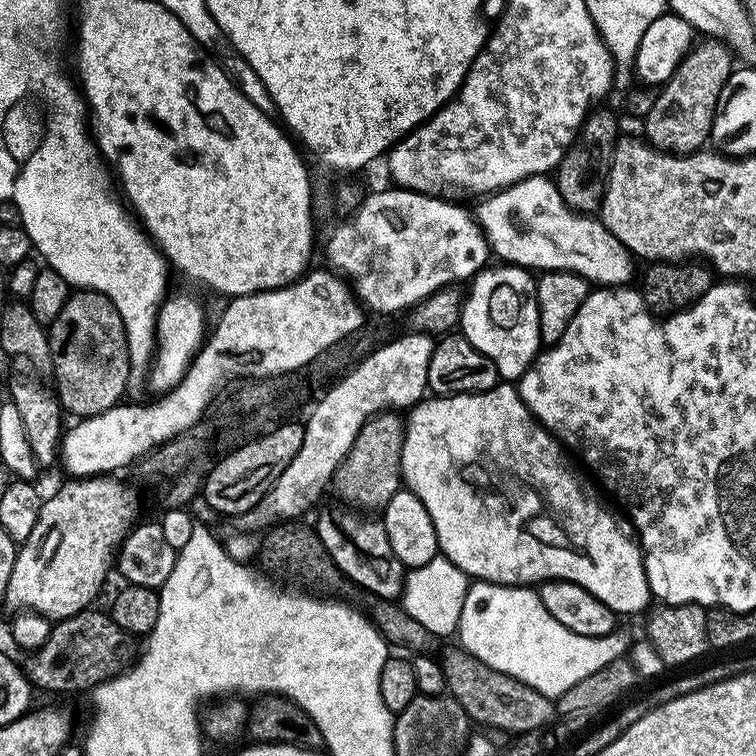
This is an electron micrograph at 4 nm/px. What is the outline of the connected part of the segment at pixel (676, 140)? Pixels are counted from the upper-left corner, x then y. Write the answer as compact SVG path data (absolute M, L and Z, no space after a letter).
M713 38L693 43L673 76L655 93L653 105L642 118L643 139L659 152L674 152L678 156L701 151L709 143L712 123L722 103L720 95L733 71L734 55L726 43Z

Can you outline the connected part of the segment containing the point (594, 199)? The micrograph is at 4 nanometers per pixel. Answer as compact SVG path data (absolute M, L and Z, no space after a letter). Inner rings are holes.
M604 106L597 107L584 119L584 125L580 127L575 142L569 146L562 162L554 169L554 179L562 198L577 212L592 214L599 209L600 199L604 196L604 181L608 168L612 165L612 152L616 149L617 139L615 114L607 112Z

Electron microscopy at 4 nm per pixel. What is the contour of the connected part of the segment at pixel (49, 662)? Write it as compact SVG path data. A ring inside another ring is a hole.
M85 610L55 621L42 646L24 656L22 671L33 689L45 688L48 692L76 692L79 688L91 690L103 680L115 676L133 659L134 651L128 645L130 640L122 626L118 626L107 611L92 611Z

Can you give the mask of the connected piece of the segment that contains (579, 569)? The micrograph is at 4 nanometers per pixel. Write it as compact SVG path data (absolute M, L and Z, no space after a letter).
M497 382L485 392L467 392L457 396L433 395L415 405L406 416L404 445L400 455L400 475L403 487L420 499L422 506L426 506L426 514L430 514L430 518L434 522L439 555L454 562L454 566L458 566L458 570L465 572L473 581L488 580L491 584L536 586L545 580L569 580L582 586L590 594L594 594L594 598L603 602L611 612L623 614L623 612L642 611L641 613L643 613L649 607L650 593L646 582L644 554L640 551L640 541L634 535L633 529L623 519L620 521L600 501L601 493L598 491L597 485L579 467L576 469L572 465L573 457L564 455L568 454L560 441L540 425L540 421L533 416L532 411L526 406L526 402L522 402L519 387L512 382Z

